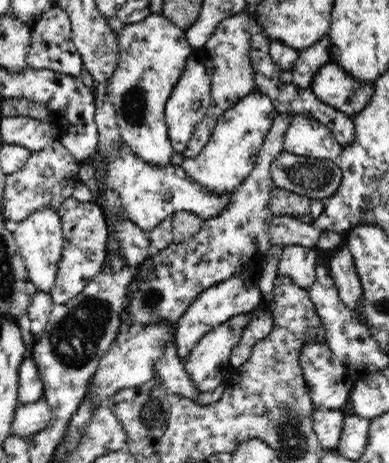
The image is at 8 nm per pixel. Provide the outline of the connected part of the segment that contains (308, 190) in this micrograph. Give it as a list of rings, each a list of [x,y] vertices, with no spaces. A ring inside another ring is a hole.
[[[285,150],[270,164],[275,187],[309,199],[329,199],[341,186],[341,170],[336,161],[302,157]]]

